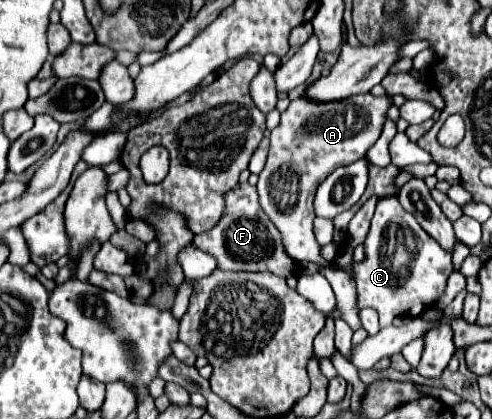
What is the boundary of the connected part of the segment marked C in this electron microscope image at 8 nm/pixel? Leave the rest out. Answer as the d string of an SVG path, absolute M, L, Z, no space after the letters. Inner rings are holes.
M395 195L383 197L377 201L377 209L371 219L371 229L369 229L363 245L365 245L365 259L353 263L353 275L357 281L357 295L359 295L357 305L373 307L379 313L381 327L391 325L391 321L399 315L417 317L439 301L439 297L445 291L447 277L453 273L453 255L449 251L445 251L435 239L431 239L429 233L423 233L423 229L419 229L417 219L401 207L401 203ZM397 251L403 251L401 259L397 259Z

